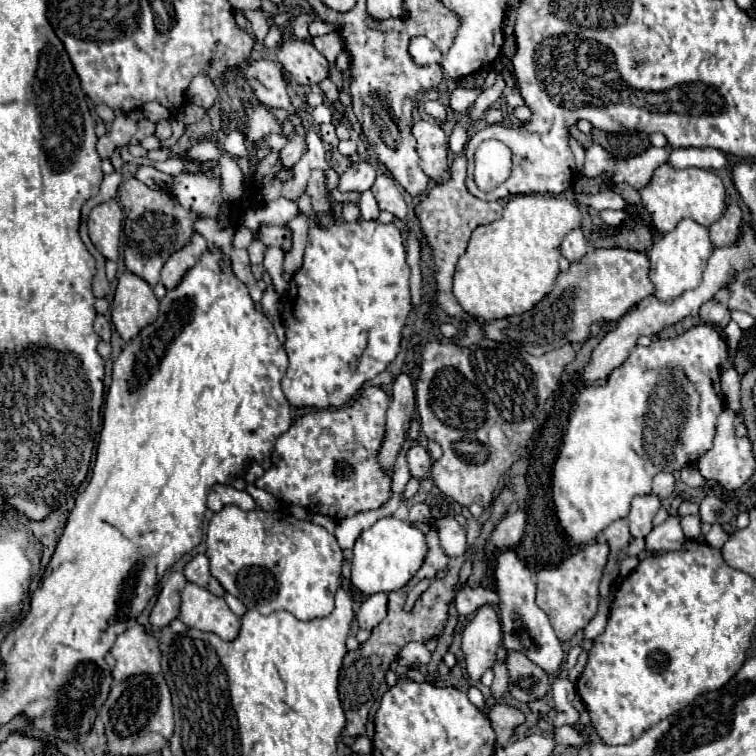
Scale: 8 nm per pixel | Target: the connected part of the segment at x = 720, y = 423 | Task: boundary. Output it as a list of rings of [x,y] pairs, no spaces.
[[[729,407],[719,415],[719,419],[717,419],[717,433],[715,433],[715,439],[713,439],[713,447],[699,459],[697,467],[699,467],[699,471],[701,471],[701,475],[705,479],[717,481],[727,491],[737,491],[753,475],[755,459],[753,459],[751,443],[749,443],[747,437],[737,437],[735,435],[735,413]]]

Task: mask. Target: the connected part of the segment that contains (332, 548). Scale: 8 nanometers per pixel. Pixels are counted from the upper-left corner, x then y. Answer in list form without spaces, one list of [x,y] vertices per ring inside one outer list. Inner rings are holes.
[[[227,505],[211,517],[205,543],[211,575],[247,609],[257,609],[261,615],[285,609],[301,621],[327,617],[333,611],[343,551],[327,529],[281,511],[241,511]]]

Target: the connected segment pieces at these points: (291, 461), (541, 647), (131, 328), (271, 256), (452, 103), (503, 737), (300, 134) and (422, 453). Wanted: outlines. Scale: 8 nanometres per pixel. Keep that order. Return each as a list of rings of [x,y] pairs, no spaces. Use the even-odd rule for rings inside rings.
[[[365,387],[353,403],[299,417],[277,439],[273,463],[255,485],[283,503],[301,505],[307,513],[327,515],[335,521],[379,509],[391,497],[391,477],[377,463],[377,451],[385,437],[387,407],[389,397],[383,389]]]
[[[505,549],[495,561],[495,587],[499,593],[499,617],[503,629],[503,647],[507,651],[521,651],[533,663],[537,663],[547,673],[559,673],[561,663],[565,661],[565,651],[561,641],[555,637],[555,631],[543,609],[535,603],[535,579],[527,563],[515,553],[515,549]]]
[[[133,273],[119,277],[111,321],[123,341],[131,341],[143,327],[151,325],[159,315],[159,301],[153,289]]]
[[[268,246],[263,260],[263,266],[271,277],[275,291],[279,296],[286,294],[289,283],[283,281],[282,266],[284,260],[284,252],[278,247]]]
[[[457,87],[453,93],[451,93],[451,99],[449,99],[449,107],[457,113],[465,113],[467,109],[473,107],[475,99],[479,97],[479,89],[465,89],[465,87]]]
[[[495,703],[487,713],[495,733],[497,733],[497,745],[505,747],[515,731],[517,725],[525,723],[525,713],[517,707],[509,707],[505,703]]]
[[[287,115],[287,119],[295,125],[297,135],[281,149],[281,163],[283,163],[283,167],[293,167],[301,159],[301,155],[303,155],[307,129],[303,127],[303,121],[299,119],[299,115]]]
[[[415,443],[413,447],[407,449],[407,463],[409,463],[409,471],[413,477],[421,479],[427,475],[427,471],[431,469],[431,457],[427,453],[427,449],[423,449],[419,443]]]

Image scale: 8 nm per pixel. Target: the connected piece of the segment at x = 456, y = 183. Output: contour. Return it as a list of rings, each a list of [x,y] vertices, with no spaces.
[[[459,155],[453,159],[451,165],[451,179],[447,185],[433,185],[431,191],[421,199],[421,203],[415,207],[415,215],[419,221],[419,227],[425,235],[425,241],[431,249],[433,255],[433,263],[435,263],[435,299],[437,299],[437,307],[441,311],[445,311],[449,317],[469,323],[473,321],[471,315],[467,315],[461,305],[455,301],[453,293],[451,293],[451,283],[453,283],[453,271],[455,265],[459,261],[459,257],[465,253],[467,249],[467,241],[473,233],[475,227],[479,225],[487,225],[491,221],[497,221],[503,213],[503,207],[499,203],[489,203],[489,201],[481,201],[477,197],[473,197],[467,187],[465,187],[465,157]]]

